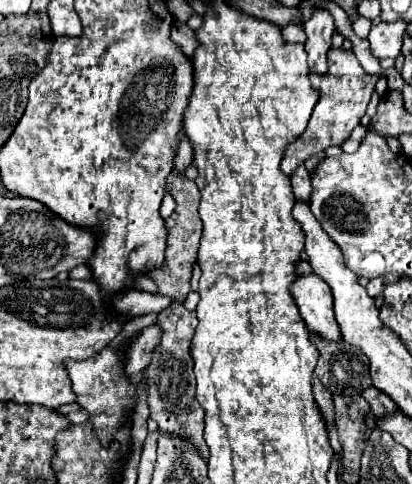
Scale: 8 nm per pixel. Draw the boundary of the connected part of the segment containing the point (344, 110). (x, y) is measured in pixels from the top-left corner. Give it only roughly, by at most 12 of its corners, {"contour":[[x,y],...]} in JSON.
{"contour":[[329,50],[305,132],[287,146],[291,176],[311,154],[341,146],[365,114],[381,74],[353,52]]}

